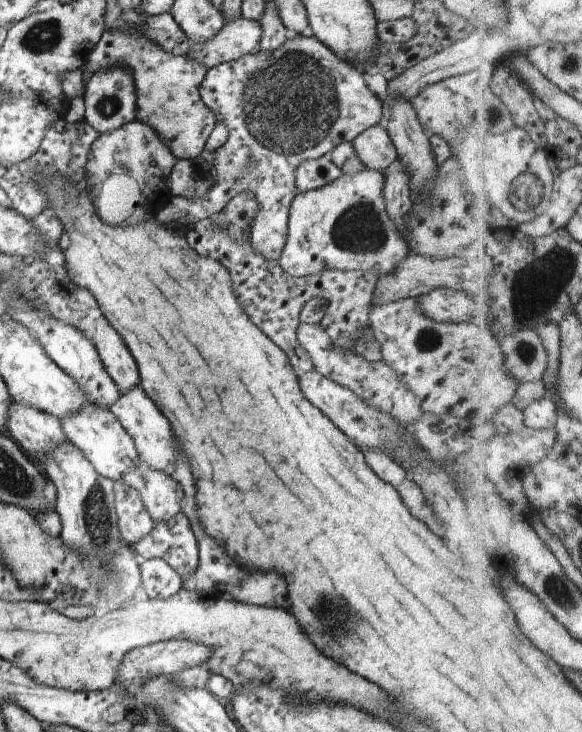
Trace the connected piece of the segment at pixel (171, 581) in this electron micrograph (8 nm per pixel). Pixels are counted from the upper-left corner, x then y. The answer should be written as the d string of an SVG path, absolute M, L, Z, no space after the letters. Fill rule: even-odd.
M156 557L145 559L139 567L142 572L148 572L150 580L154 580L154 586L158 590L157 598L172 598L182 589L182 578L164 559Z

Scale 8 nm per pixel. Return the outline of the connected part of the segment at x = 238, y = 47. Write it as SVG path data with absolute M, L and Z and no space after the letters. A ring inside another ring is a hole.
M240 16L238 19L228 21L206 42L192 42L186 58L212 69L218 64L242 58L250 52L256 54L260 51L262 27L260 23Z

